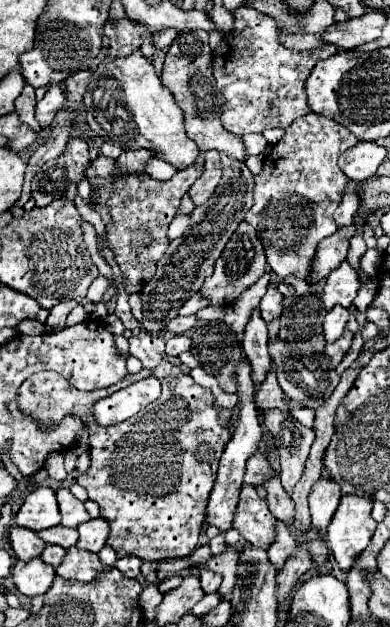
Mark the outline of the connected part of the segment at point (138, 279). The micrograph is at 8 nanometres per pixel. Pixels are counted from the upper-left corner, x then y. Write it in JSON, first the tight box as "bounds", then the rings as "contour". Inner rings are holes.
{"bounds":[86,154,204,294],"contour":[[[102,154],[92,160],[86,178],[90,180],[90,184],[98,186],[98,202],[106,204],[112,214],[112,222],[106,226],[108,246],[114,250],[114,260],[122,270],[128,294],[140,292],[144,284],[154,276],[156,262],[168,248],[168,224],[178,212],[184,192],[202,176],[202,170],[204,154],[200,154],[194,164],[176,172],[166,182],[154,180],[148,174],[144,178],[118,178],[118,182],[110,182],[112,174],[116,174],[116,162]]]}

